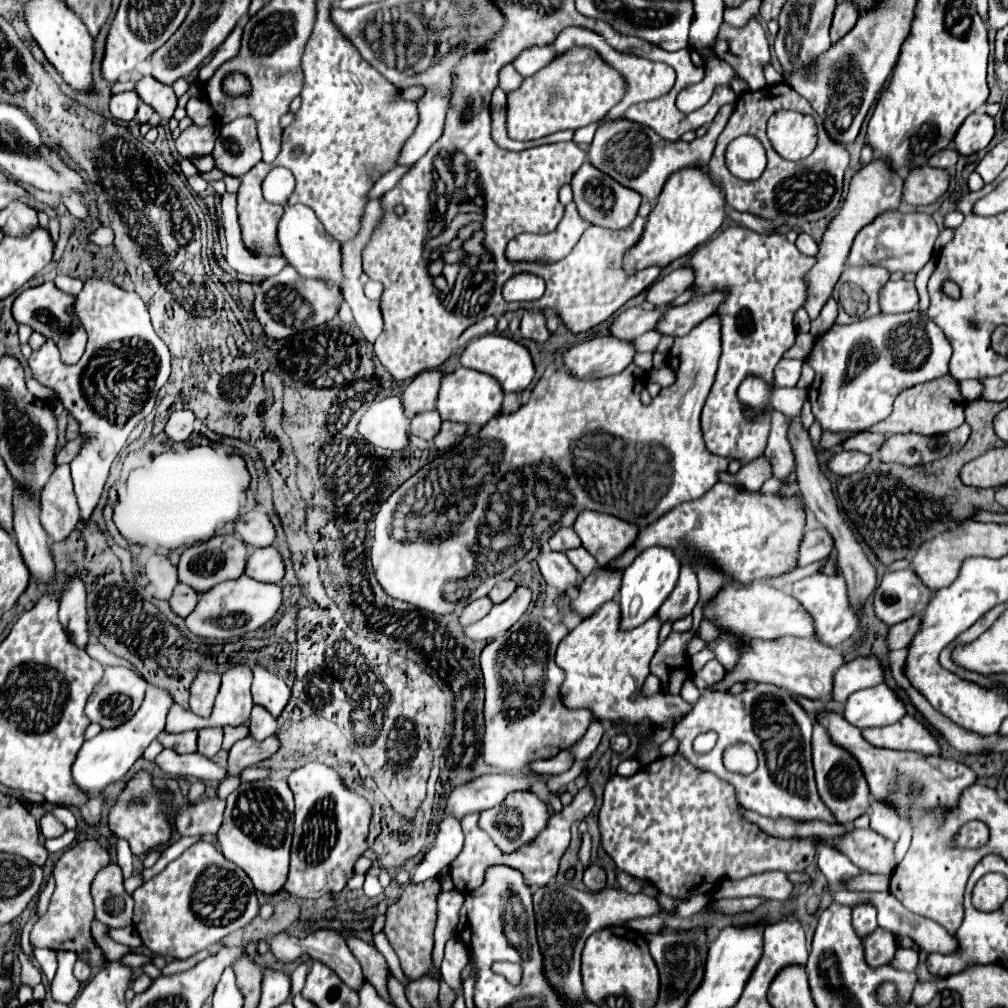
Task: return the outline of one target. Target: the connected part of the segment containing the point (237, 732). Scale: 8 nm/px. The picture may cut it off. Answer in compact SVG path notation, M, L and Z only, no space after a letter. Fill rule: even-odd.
M243 724L243 726L239 726L239 728L231 728L231 726L225 726L223 728L225 730L225 740L223 740L223 750L229 750L237 740L241 740L241 738L245 738L247 734L249 734L249 730L247 730L247 724Z

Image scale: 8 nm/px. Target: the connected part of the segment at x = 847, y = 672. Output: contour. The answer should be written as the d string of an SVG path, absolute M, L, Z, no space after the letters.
M857 656L837 670L833 700L845 702L849 694L881 684L885 680L883 674L885 668L877 656Z

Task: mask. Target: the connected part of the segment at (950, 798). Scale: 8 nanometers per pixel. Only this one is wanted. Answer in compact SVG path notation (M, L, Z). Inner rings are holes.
M839 714L817 716L817 720L829 730L829 736L835 744L841 744L859 760L859 764L865 772L865 778L869 782L871 796L879 798L879 800L889 800L897 808L909 806L911 820L917 820L929 808L937 808L937 806L953 808L957 804L961 792L977 780L977 776L971 768L967 768L965 764L959 764L955 760L945 760L941 756L923 756L919 752L893 752L893 750L873 748L861 736L861 730L853 728Z

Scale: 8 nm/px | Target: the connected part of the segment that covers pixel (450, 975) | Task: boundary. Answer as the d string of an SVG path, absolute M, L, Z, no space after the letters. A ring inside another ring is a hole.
M455 936L451 940L447 940L445 944L445 958L443 958L443 964L441 964L441 976L443 980L461 992L461 980L459 980L459 974L463 970L463 966L467 964L467 950L463 948L465 944Z

